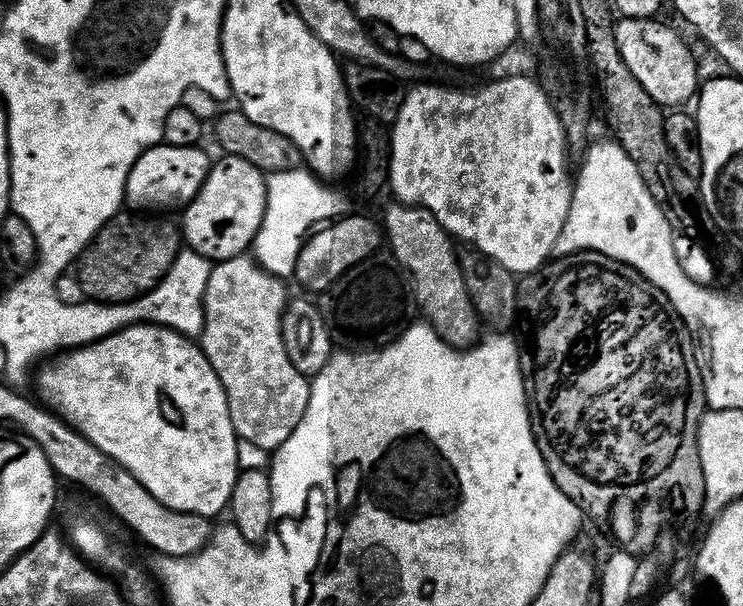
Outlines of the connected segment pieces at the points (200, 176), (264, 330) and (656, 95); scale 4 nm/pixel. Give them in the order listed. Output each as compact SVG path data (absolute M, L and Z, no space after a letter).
M166 143L147 148L130 166L124 204L137 214L168 214L171 208L183 210L200 193L208 177L210 159L200 146L170 146Z
M248 254L213 263L204 291L204 328L198 337L203 359L214 370L214 374L218 374L226 390L230 418L234 422L237 437L267 450L282 446L282 442L290 438L302 414L309 411L308 399L312 396L308 389L309 377L299 372L294 362L290 362L286 346L282 342L280 319L283 318L290 299L290 293L284 289L284 284L281 277L271 276Z
M621 17L615 21L613 32L620 57L633 78L662 108L678 108L689 102L697 93L700 77L696 62L685 42L659 19L630 19Z

